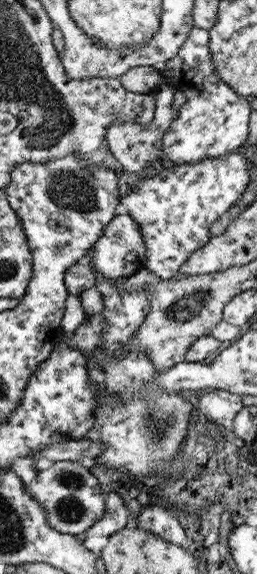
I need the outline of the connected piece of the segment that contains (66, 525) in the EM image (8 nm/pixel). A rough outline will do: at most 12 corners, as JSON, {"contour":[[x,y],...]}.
{"contour":[[86,462],[39,468],[25,488],[64,535],[104,517]]}

